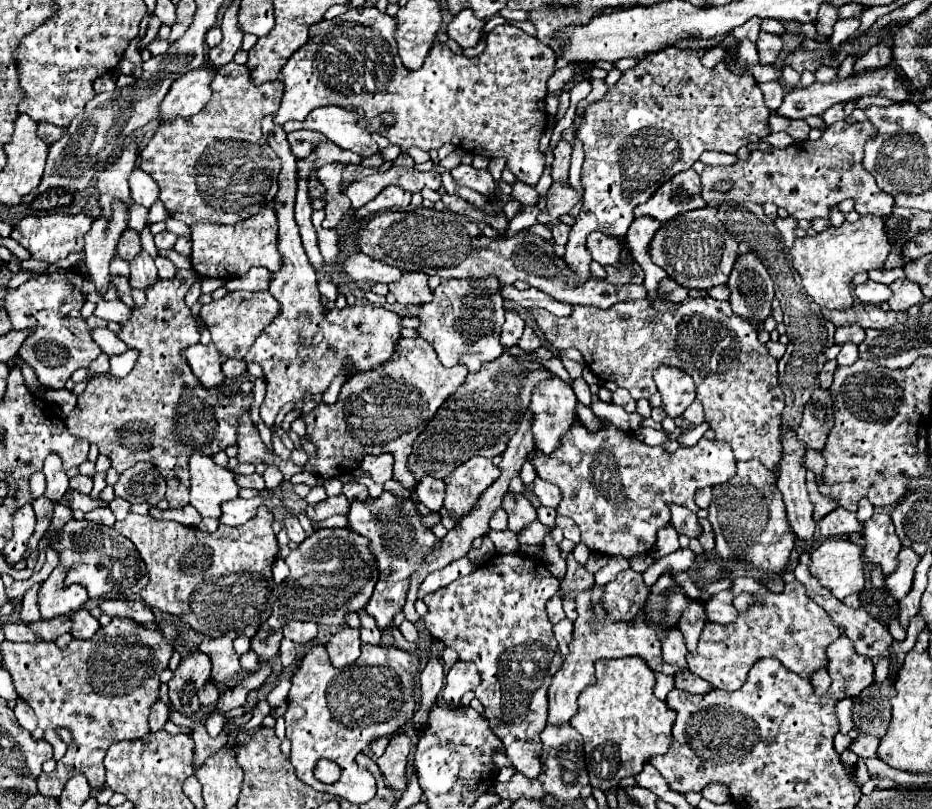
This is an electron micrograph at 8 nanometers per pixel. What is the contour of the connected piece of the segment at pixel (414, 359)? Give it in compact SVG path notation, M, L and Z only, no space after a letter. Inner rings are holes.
M399 339L395 355L385 365L371 371L357 373L351 377L339 393L337 403L317 405L305 415L307 433L317 445L317 453L309 457L305 469L317 473L323 479L339 477L351 473L367 453L393 453L395 467L393 477L405 487L415 485L415 477L407 469L407 457L411 455L411 445L415 437L425 429L425 425L435 417L437 409L447 401L467 377L467 365L443 367L437 359L435 349L427 341Z

